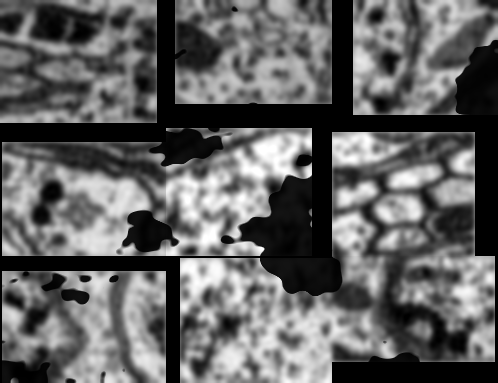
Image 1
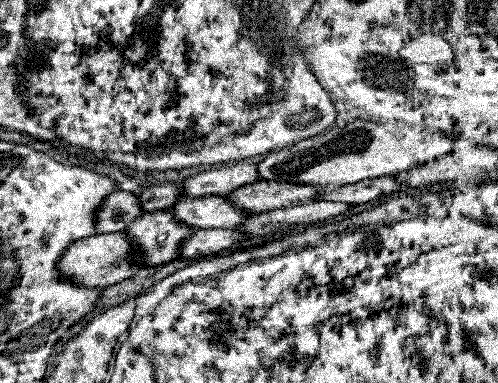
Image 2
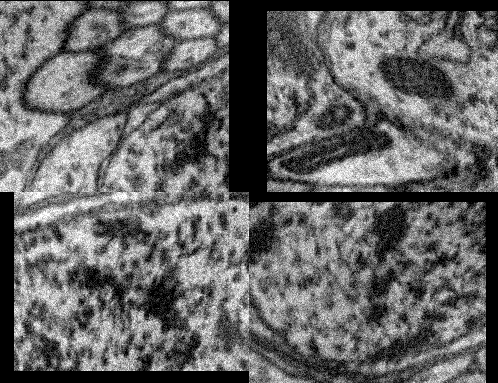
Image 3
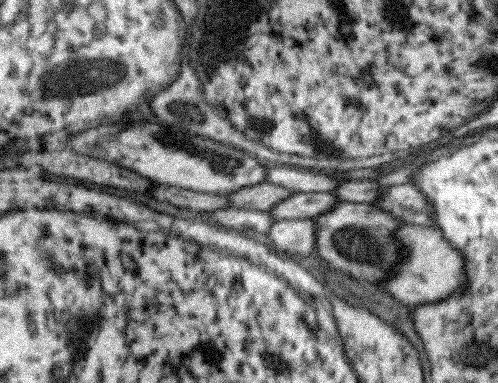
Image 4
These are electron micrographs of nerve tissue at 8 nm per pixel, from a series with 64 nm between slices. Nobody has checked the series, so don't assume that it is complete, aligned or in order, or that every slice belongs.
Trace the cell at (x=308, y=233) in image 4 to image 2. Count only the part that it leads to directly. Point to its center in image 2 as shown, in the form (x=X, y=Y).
(x=203, y=243)

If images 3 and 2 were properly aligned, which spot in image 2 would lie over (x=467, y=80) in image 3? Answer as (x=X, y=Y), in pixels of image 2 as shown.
(x=449, y=78)

